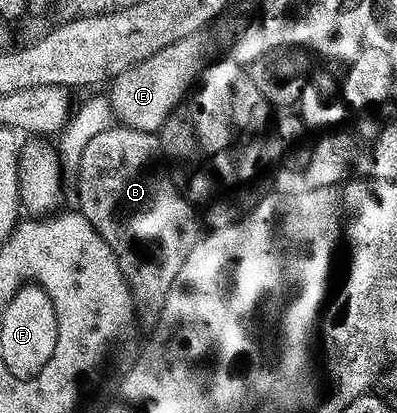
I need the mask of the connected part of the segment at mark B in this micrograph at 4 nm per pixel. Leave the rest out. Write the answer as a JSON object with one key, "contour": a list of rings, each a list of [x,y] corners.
{"contour":[[[114,124],[87,140],[75,181],[76,209],[107,240],[129,286],[138,319],[144,325],[146,322],[146,327],[156,326],[167,292],[171,292],[183,260],[191,256],[199,237],[199,214],[193,211],[194,203],[179,189],[163,161],[162,139],[157,134]]]}

